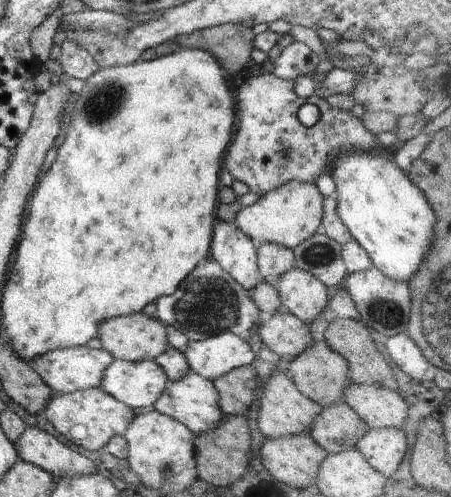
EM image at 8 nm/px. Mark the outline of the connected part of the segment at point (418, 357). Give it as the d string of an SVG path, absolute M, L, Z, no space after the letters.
M399 333L387 338L385 348L392 362L407 376L415 378L415 380L423 379L430 363L407 333Z

